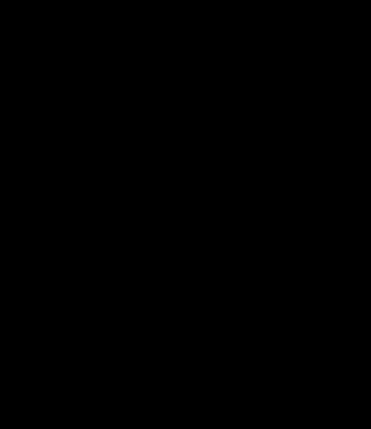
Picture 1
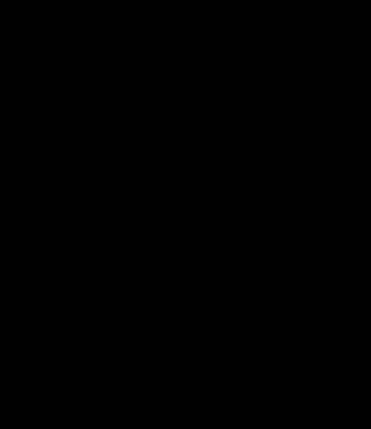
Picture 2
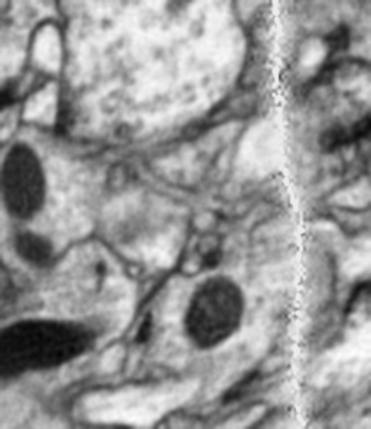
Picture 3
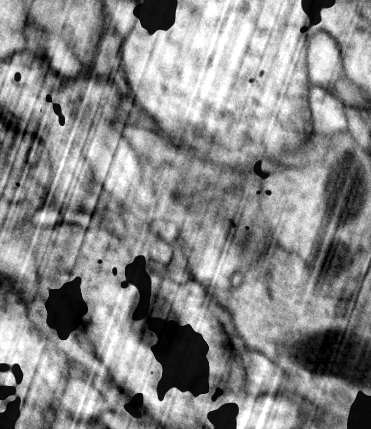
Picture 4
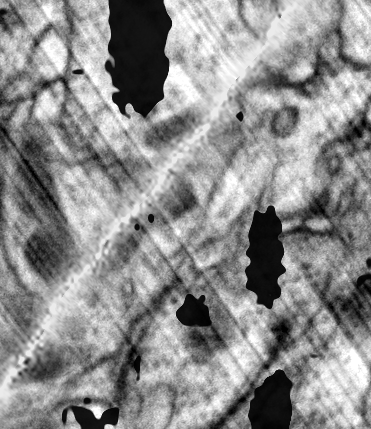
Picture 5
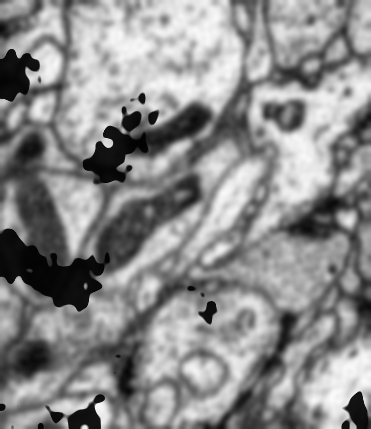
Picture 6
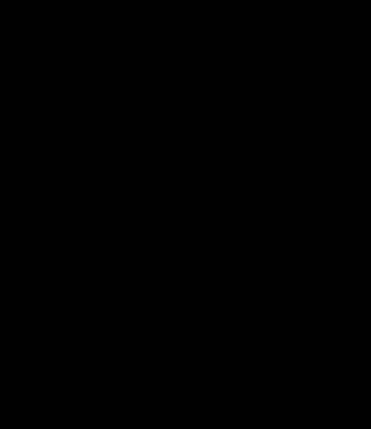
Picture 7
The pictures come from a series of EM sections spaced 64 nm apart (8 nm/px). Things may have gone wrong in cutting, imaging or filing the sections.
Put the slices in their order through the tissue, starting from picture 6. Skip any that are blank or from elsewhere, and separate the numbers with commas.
6, 5, 4, 3

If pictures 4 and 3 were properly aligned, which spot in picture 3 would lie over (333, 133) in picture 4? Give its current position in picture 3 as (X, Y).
(36, 125)

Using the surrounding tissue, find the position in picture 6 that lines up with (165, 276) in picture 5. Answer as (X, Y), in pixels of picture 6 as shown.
(171, 269)

